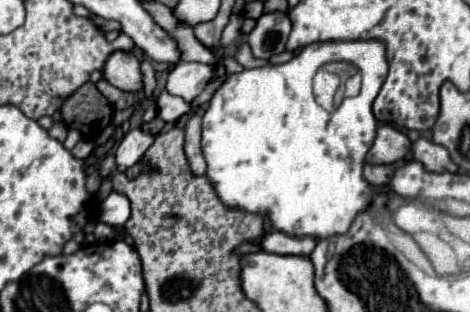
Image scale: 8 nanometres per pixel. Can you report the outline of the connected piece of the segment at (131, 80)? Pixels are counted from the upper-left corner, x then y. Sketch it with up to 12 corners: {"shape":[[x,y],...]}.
{"shape":[[113,52],[103,78],[123,92],[143,90],[139,60]]}

